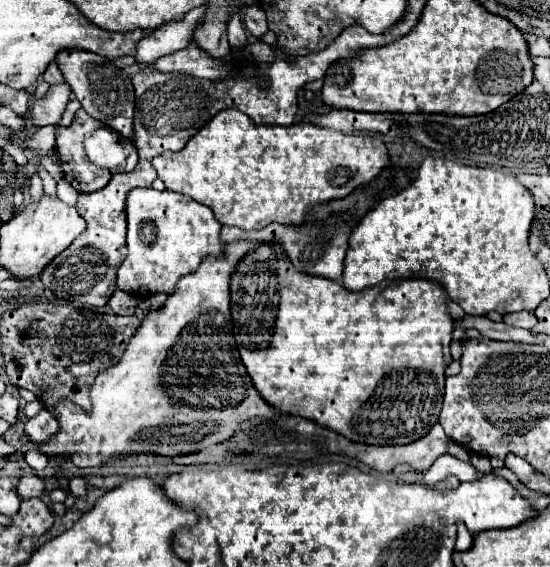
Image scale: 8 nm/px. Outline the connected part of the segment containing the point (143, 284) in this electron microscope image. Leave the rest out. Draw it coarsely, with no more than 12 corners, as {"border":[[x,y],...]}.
{"border":[[134,188],[118,288],[172,294],[218,256],[212,210]]}

